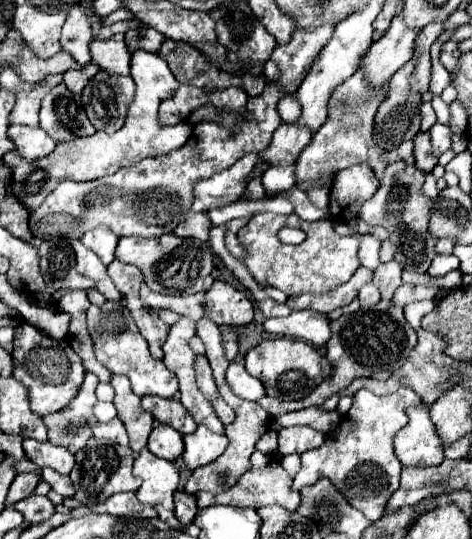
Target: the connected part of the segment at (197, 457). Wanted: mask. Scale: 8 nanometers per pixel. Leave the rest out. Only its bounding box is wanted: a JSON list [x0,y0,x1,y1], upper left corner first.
[184,425,228,471]

